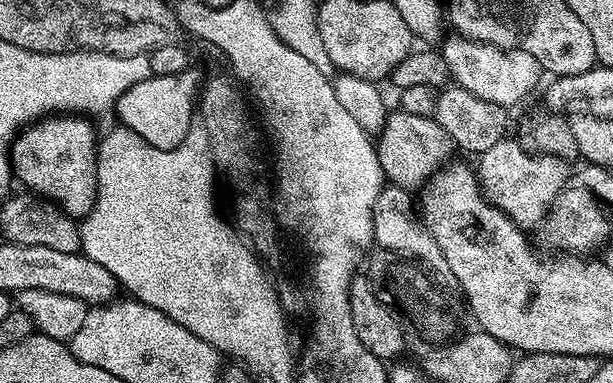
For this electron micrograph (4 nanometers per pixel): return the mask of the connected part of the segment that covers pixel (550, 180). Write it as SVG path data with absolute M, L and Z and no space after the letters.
M512 138L495 142L491 150L480 153L481 165L476 165L475 171L485 199L522 229L529 230L532 224L540 225L549 215L557 195L566 188L570 179L570 165L555 156L530 154L518 141L517 144Z

